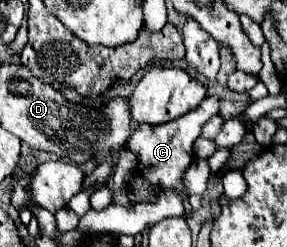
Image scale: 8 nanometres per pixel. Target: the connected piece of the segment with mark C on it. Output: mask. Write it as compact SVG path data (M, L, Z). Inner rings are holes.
M206 97L196 109L192 109L190 113L186 113L186 115L174 119L174 121L154 125L154 127L148 127L148 125L136 127L130 141L128 141L128 147L140 157L140 173L148 179L148 183L162 185L162 187L168 185L168 189L180 191L180 193L184 191L184 215L186 217L190 217L194 213L194 209L188 203L188 193L186 193L182 179L184 179L186 169L190 167L190 163L194 159L192 145L200 137L204 123L218 113L218 103L220 101L216 97Z

